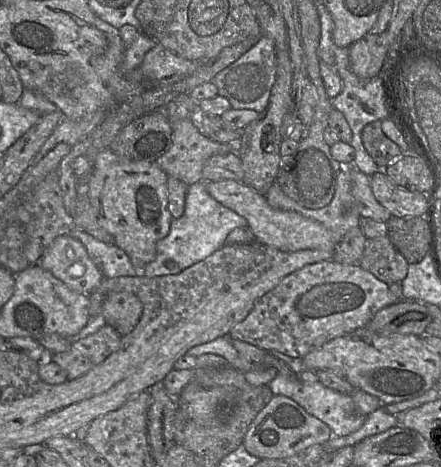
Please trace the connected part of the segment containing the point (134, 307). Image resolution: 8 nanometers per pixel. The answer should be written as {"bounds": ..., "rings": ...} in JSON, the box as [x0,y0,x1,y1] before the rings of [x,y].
{"bounds":[102,292,143,337],"rings":[[[113,292],[102,304],[102,315],[108,325],[122,337],[131,333],[143,312],[141,300],[130,292]]]}

